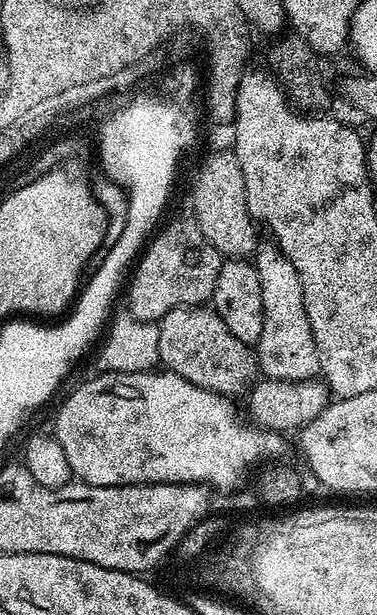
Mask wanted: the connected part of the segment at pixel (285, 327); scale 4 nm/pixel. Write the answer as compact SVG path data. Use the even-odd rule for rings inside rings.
M272 242L258 243L255 263L263 310L263 334L255 346L260 371L271 380L314 379L321 371L321 363L303 302L303 282L299 282L299 273Z

